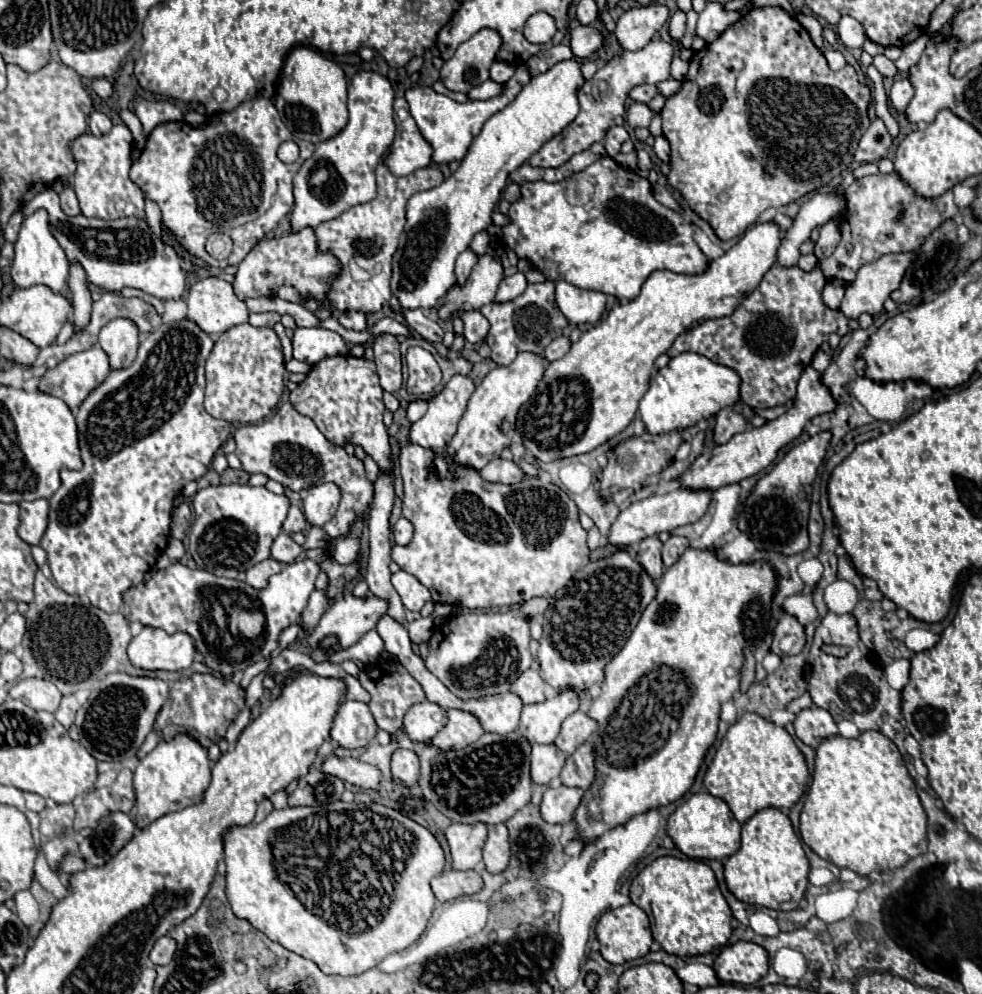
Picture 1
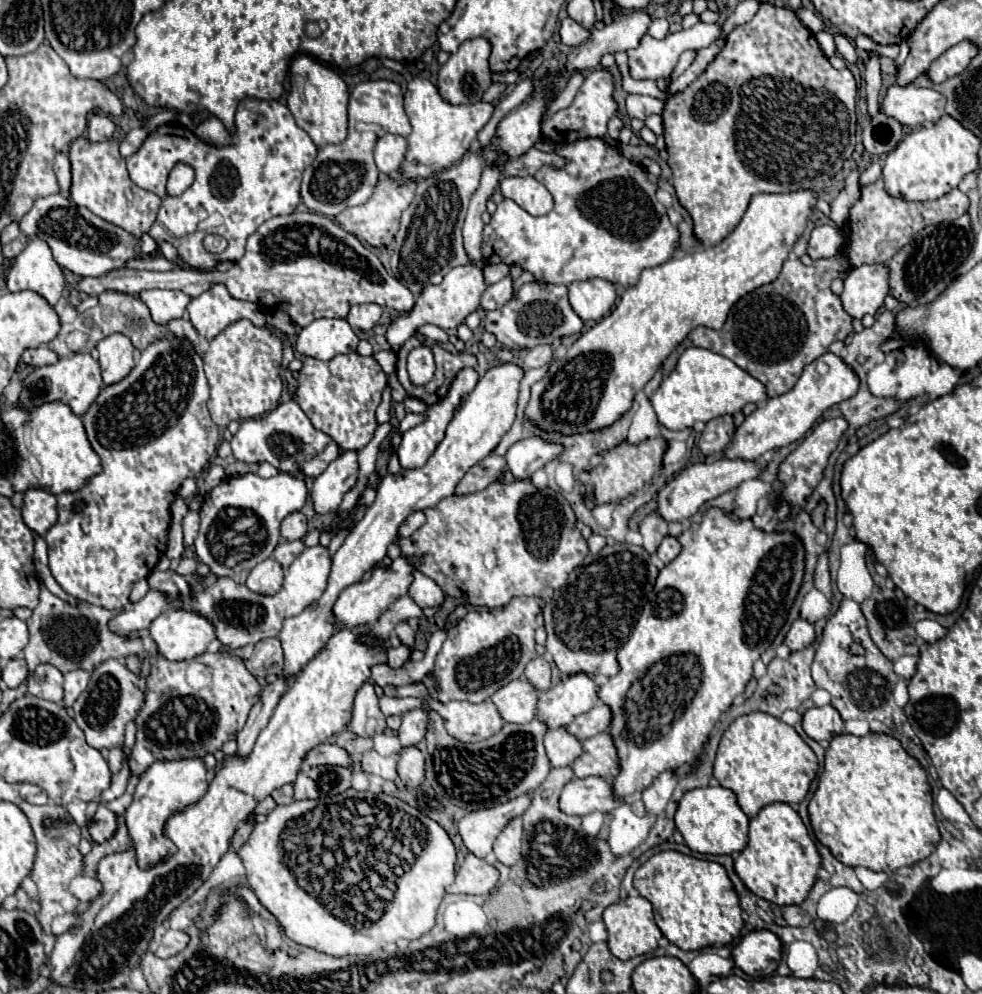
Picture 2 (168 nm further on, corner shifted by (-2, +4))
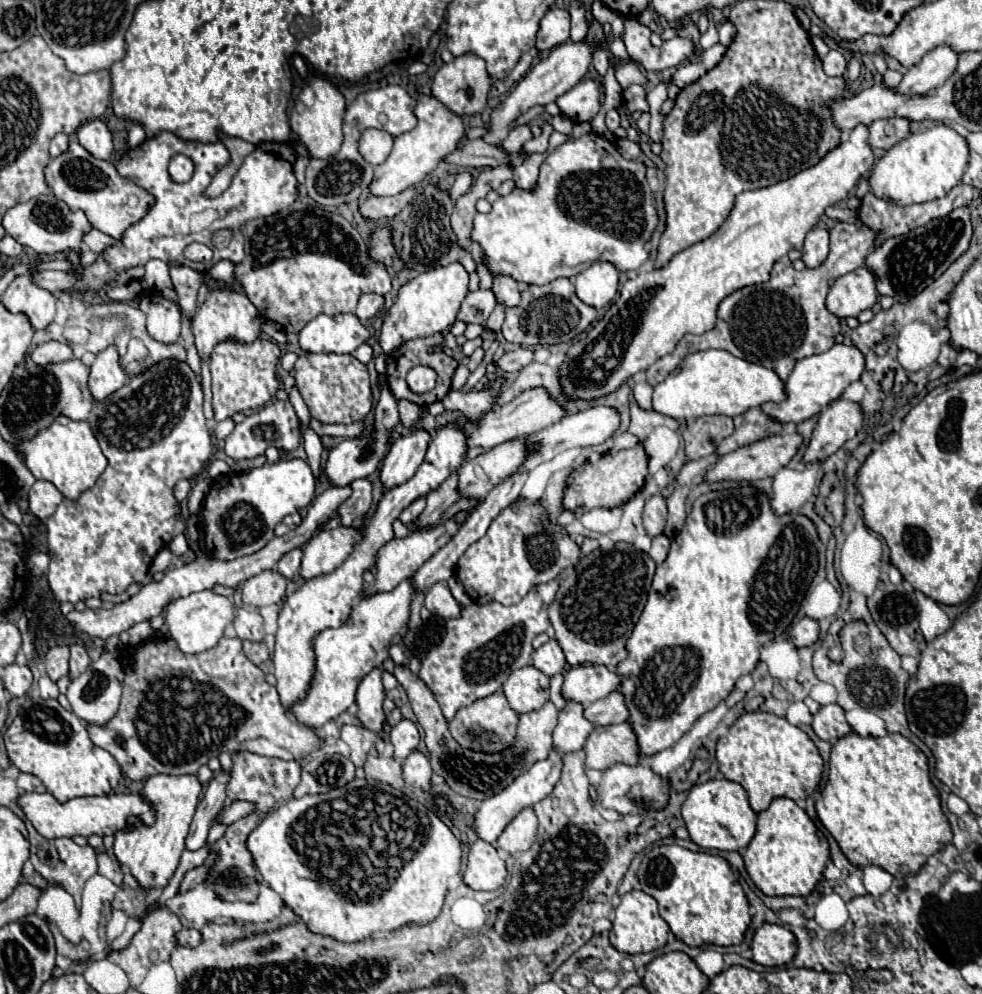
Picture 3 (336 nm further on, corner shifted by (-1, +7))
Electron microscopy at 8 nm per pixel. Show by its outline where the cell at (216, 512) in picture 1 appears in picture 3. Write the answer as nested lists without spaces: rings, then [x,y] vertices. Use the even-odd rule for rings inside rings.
[[[301,458],[279,460],[249,472],[229,472],[211,484],[201,508],[205,550],[217,560],[235,560],[261,550],[271,538],[275,524],[297,510],[307,508],[315,496],[315,476]]]

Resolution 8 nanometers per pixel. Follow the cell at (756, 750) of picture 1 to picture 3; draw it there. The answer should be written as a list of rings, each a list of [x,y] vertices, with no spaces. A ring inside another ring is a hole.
[[[751,712],[751,714],[743,714],[731,728],[729,732],[719,738],[717,742],[717,762],[719,762],[719,770],[727,780],[739,782],[747,794],[749,794],[749,802],[751,808],[755,812],[765,810],[771,800],[785,796],[791,800],[803,800],[807,798],[821,782],[821,774],[823,774],[823,760],[819,756],[817,746],[813,744],[813,740],[797,726],[789,724],[785,718],[779,718],[775,714],[767,714],[767,712]]]

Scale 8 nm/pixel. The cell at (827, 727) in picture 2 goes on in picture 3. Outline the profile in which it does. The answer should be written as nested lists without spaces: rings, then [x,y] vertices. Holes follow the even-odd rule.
[[[827,704],[821,706],[821,710],[813,716],[813,732],[825,740],[833,742],[851,732],[851,726],[845,720],[845,710],[839,704]]]

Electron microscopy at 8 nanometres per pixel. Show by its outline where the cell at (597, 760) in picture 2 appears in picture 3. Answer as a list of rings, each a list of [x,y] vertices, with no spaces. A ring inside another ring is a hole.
[[[629,722],[615,726],[595,726],[585,742],[587,768],[607,770],[615,764],[639,764],[643,760],[637,734]]]

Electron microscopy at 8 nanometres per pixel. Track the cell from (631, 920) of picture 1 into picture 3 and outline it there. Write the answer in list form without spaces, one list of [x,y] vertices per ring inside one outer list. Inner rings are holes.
[[[631,890],[621,898],[621,904],[615,908],[613,918],[613,938],[611,944],[625,954],[639,954],[639,952],[653,952],[667,944],[669,926],[657,912],[657,900],[643,890]]]

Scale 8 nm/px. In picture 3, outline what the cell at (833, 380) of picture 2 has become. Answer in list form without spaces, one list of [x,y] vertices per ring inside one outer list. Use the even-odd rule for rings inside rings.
[[[835,344],[831,350],[827,350],[823,354],[815,354],[815,356],[799,360],[785,384],[785,392],[787,392],[785,402],[779,402],[779,404],[767,402],[761,408],[783,424],[803,422],[803,420],[819,414],[827,404],[831,404],[831,400],[837,400],[851,382],[857,382],[861,378],[863,370],[865,370],[865,358],[859,348],[855,348],[853,344],[851,346]]]

